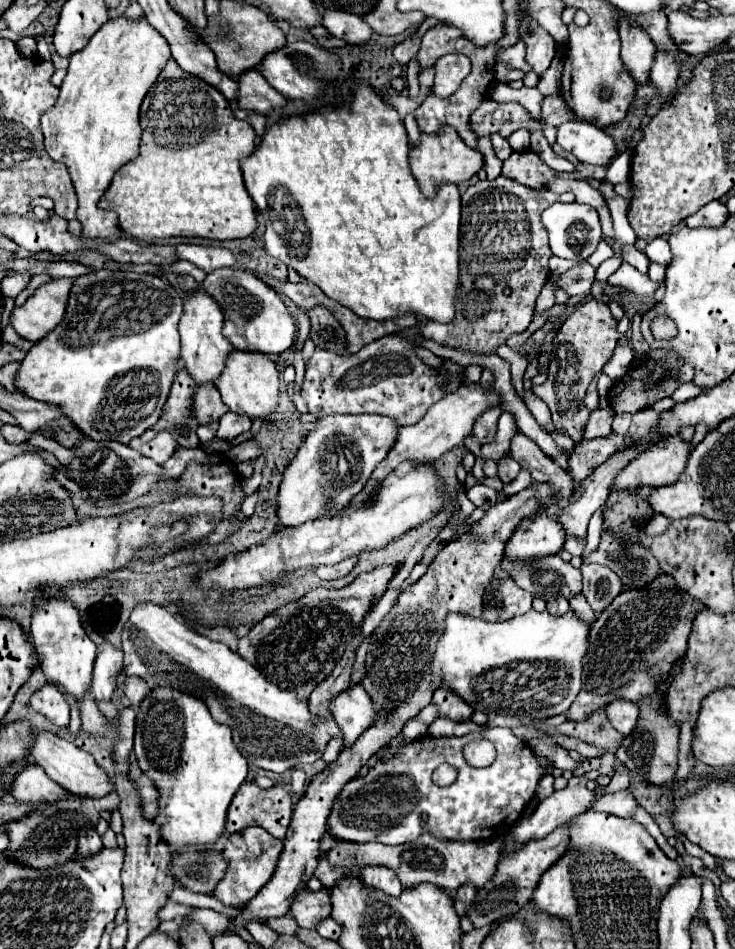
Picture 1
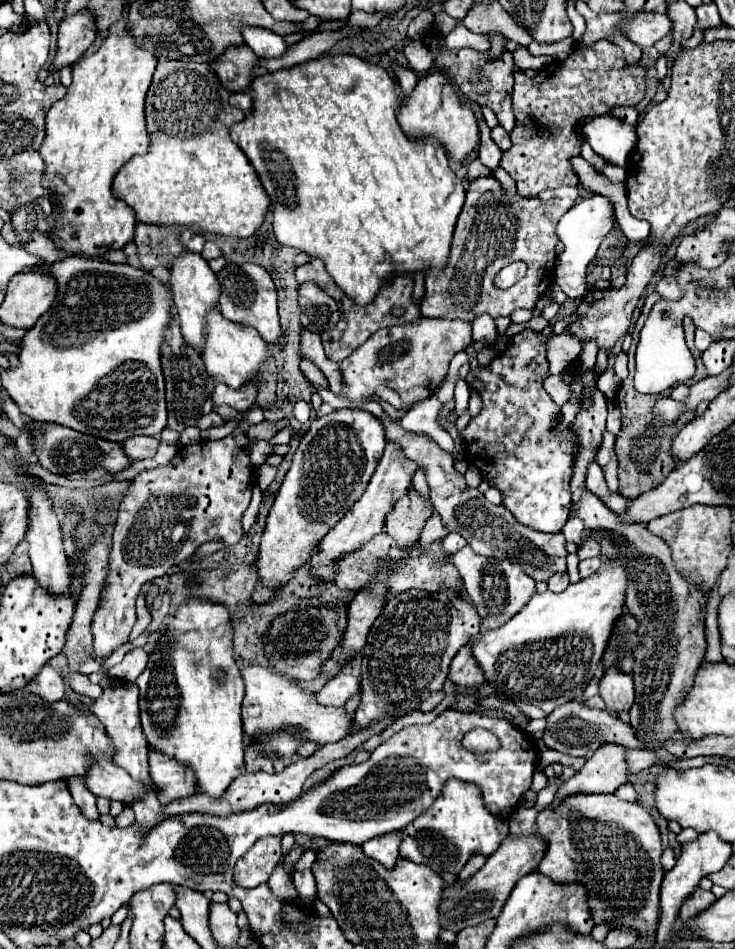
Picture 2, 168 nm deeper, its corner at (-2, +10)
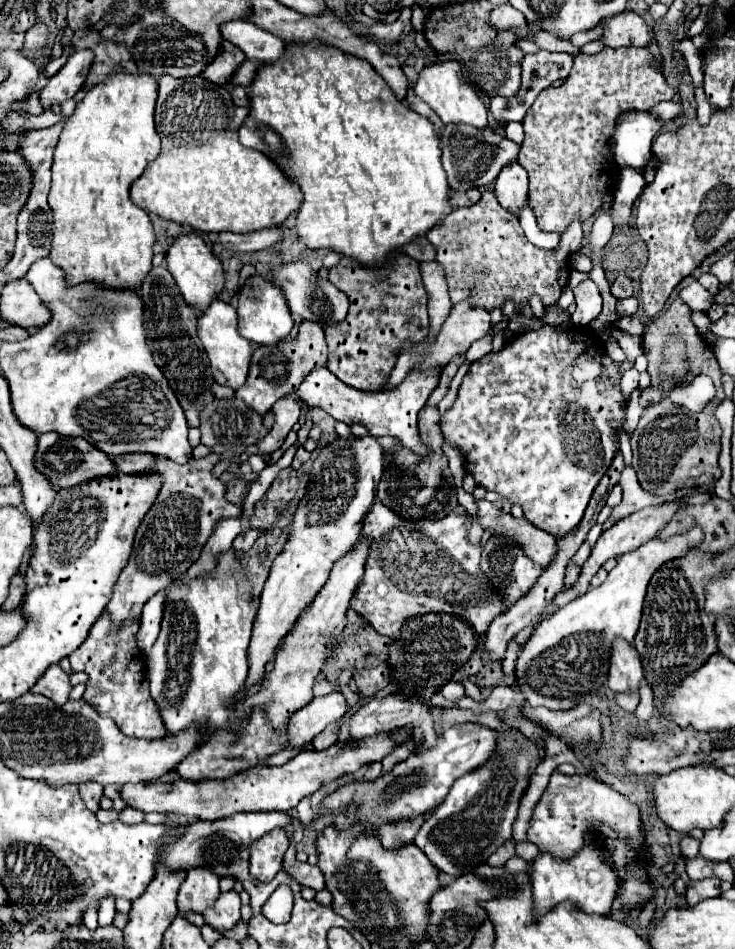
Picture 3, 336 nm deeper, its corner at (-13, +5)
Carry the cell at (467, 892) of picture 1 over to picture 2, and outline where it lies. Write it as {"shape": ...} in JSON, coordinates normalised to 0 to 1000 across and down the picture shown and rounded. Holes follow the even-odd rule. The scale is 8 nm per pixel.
{"shape":[[[648,899],[645,903],[639,903],[639,907],[631,911],[631,916],[626,918],[626,922],[623,922],[623,926],[637,926],[639,922],[645,922],[653,914],[659,914],[659,909],[661,909],[661,903],[656,903],[653,899]]]}

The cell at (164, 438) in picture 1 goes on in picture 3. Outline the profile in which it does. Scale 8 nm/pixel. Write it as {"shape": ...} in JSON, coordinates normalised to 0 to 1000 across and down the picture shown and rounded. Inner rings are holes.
{"shape":[[[167,478],[167,481],[156,481],[154,485],[156,485],[162,497],[192,499],[205,493],[211,483],[208,483],[208,478]]]}

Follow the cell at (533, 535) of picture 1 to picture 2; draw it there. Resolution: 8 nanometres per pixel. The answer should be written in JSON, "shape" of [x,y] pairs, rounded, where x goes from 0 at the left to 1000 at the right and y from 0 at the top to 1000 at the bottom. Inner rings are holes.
{"shape":[[[724,347],[691,357],[688,372],[678,372],[667,385],[639,389],[634,404],[656,418],[656,433],[629,452],[629,463],[634,467],[634,484],[639,490],[650,492],[656,503],[667,513],[675,513],[686,524],[686,534],[699,541],[699,545],[724,557],[740,562],[765,560],[773,549],[778,524],[776,524],[776,505],[784,484],[784,458],[773,452],[754,456],[751,450],[765,442],[762,429],[740,412],[737,404],[748,395],[748,385],[743,378],[743,355]]]}

